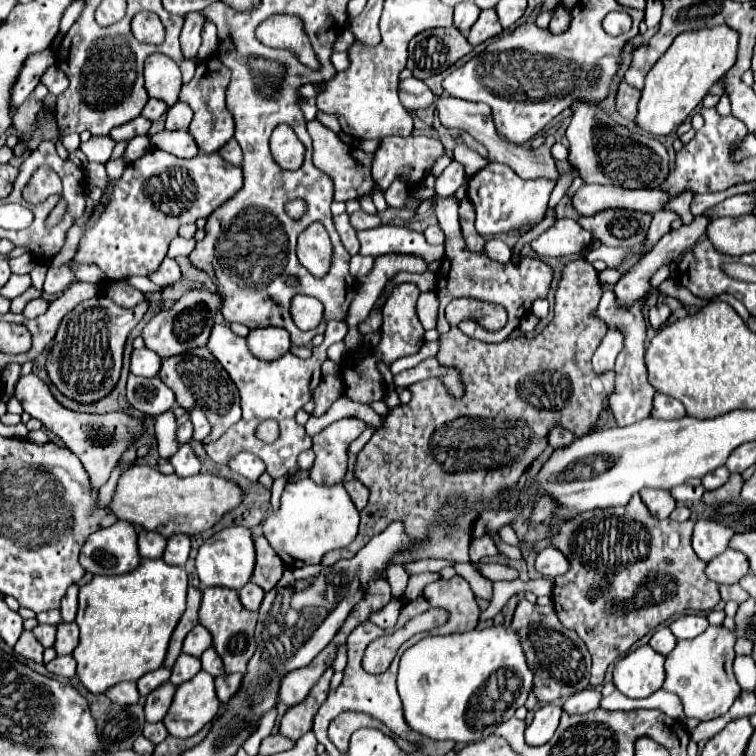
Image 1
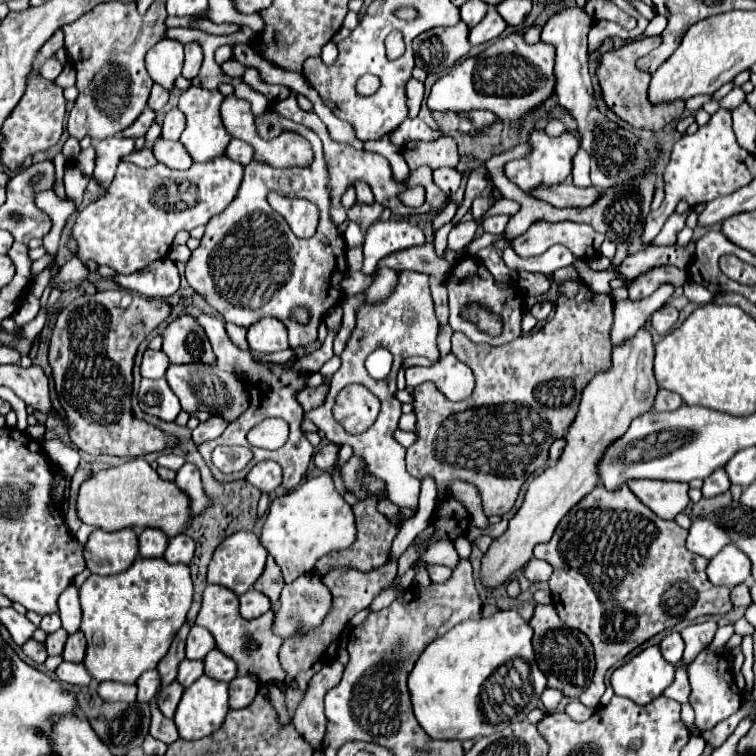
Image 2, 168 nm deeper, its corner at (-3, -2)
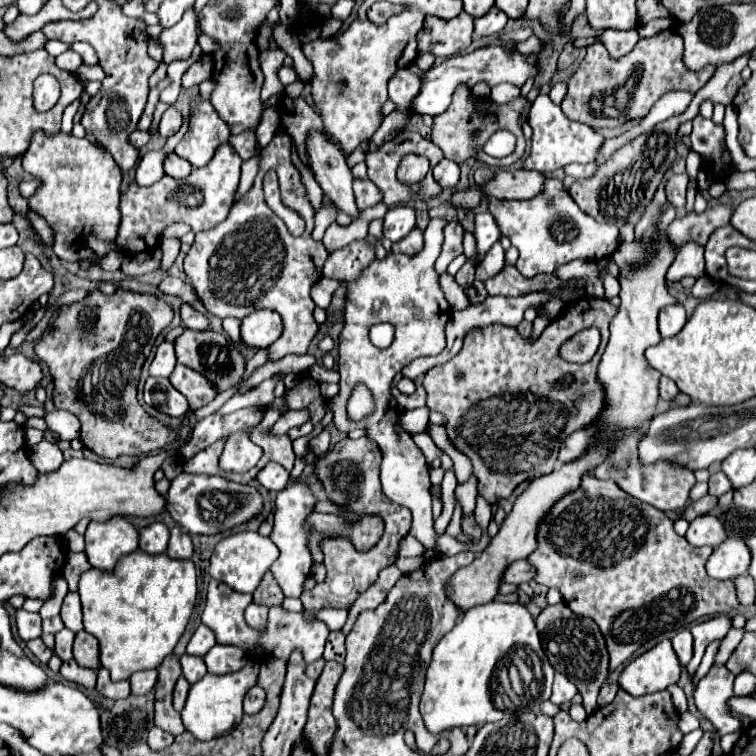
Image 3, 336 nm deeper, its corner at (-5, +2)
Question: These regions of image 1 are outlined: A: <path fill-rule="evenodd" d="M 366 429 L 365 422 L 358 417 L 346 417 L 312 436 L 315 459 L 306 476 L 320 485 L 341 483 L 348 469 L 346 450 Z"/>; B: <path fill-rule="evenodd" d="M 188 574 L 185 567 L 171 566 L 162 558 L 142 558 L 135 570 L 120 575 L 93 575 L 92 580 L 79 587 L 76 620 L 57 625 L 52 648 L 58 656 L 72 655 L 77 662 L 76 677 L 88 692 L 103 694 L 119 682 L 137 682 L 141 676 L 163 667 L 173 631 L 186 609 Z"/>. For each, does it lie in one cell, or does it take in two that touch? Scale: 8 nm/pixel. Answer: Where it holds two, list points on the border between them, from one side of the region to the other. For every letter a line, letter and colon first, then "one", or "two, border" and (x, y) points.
A: one
B: two, border (75, 621), (79, 631), (79, 640), (72, 650), (72, 654)

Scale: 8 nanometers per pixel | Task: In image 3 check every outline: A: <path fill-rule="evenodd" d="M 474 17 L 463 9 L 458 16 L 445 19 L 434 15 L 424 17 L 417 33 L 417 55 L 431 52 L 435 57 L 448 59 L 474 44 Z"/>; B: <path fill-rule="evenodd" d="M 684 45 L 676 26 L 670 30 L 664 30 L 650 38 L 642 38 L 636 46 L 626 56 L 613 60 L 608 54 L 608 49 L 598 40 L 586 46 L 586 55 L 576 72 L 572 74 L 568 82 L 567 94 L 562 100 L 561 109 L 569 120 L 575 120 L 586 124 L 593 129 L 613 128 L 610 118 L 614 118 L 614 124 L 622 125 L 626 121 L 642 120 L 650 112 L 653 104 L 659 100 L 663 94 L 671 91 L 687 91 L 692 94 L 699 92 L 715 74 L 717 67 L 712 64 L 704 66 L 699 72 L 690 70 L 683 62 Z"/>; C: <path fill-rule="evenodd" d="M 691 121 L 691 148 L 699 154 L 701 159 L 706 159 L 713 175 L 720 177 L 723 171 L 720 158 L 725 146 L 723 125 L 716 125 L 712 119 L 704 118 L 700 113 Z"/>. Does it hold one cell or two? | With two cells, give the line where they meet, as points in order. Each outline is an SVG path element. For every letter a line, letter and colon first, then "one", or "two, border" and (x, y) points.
A: one
B: one
C: one

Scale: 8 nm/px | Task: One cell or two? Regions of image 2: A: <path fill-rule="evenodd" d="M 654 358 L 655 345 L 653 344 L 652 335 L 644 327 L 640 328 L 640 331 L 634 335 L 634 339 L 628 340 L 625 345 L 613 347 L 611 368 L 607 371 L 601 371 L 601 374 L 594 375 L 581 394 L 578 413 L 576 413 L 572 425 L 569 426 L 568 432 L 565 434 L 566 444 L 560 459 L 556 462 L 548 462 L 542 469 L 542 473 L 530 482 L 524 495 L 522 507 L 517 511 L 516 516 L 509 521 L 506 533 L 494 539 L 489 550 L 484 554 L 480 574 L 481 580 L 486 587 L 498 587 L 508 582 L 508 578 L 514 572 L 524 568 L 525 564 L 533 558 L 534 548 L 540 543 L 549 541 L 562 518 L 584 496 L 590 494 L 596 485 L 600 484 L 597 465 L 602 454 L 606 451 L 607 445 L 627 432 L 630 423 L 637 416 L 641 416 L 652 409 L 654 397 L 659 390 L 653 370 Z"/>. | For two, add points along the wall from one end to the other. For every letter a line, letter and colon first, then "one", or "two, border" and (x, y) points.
A: one

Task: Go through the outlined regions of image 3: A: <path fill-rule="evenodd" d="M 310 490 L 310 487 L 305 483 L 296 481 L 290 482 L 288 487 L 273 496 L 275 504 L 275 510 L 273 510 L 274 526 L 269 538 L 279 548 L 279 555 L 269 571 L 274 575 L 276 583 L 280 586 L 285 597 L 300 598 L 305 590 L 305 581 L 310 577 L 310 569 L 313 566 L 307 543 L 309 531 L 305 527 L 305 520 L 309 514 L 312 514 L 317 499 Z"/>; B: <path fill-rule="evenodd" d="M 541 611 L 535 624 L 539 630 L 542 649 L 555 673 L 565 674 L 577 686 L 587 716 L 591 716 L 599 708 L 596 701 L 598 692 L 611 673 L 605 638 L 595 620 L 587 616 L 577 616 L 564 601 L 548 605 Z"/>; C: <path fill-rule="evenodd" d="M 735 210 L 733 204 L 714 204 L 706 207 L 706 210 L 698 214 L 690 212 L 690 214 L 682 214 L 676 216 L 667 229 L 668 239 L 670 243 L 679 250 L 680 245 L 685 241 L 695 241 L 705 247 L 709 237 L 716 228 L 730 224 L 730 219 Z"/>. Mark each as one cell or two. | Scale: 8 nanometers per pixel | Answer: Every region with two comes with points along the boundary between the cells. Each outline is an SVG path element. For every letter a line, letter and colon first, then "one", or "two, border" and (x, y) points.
A: one
B: one
C: one

